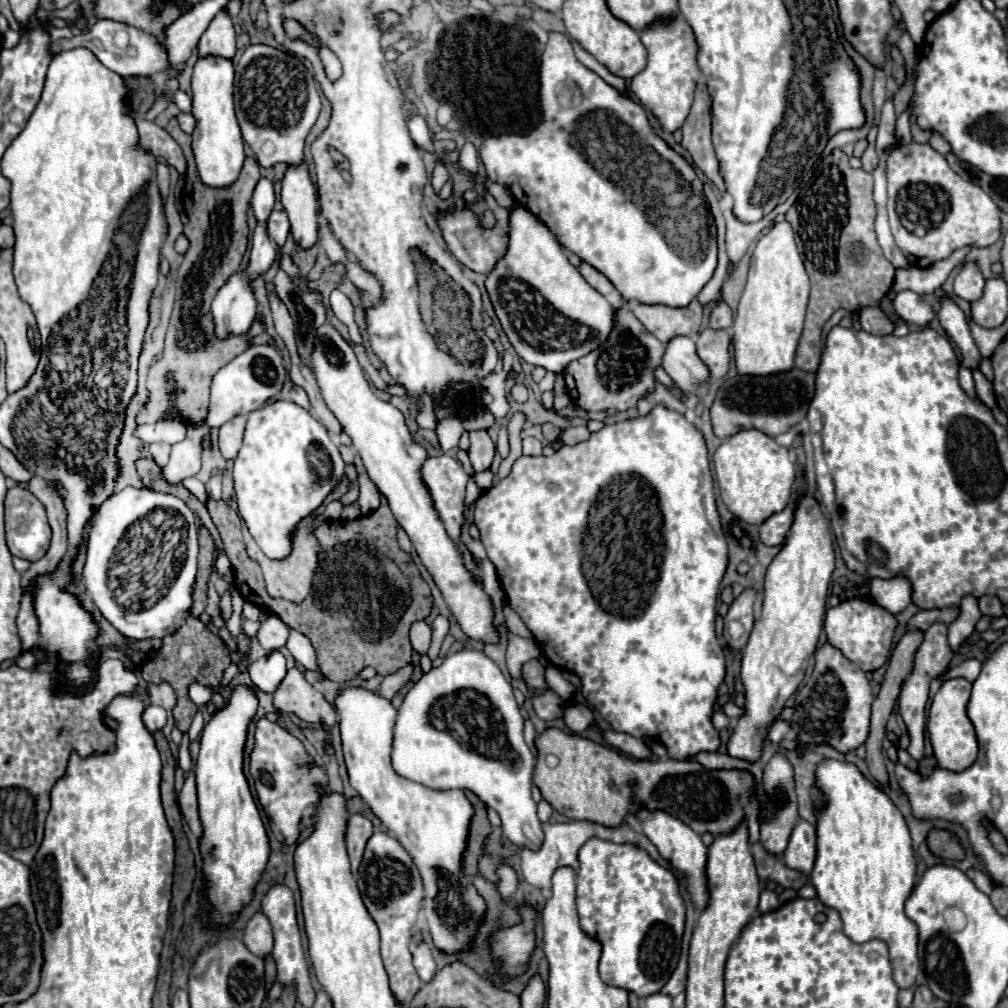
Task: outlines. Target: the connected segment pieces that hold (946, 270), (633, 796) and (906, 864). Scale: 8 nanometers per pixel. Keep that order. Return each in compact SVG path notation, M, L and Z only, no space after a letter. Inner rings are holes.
M964 246L956 250L946 260L940 260L928 268L900 268L894 276L894 290L912 290L918 294L932 294L936 288L944 284L948 274L966 258L966 254L972 250L972 246Z
M546 728L536 736L534 744L538 756L532 782L540 788L542 798L550 802L554 810L572 820L616 826L628 814L634 814L638 806L646 806L684 820L698 834L710 832L712 836L718 836L732 832L744 820L744 806L754 790L754 780L748 772L712 772L702 764L688 760L632 760L592 740L566 734L560 728ZM548 754L558 758L556 768L546 764Z
M822 760L818 766L816 766L816 788L824 794L826 798L826 806L822 806L820 810L816 810L816 862L814 862L814 868L810 872L810 878L812 878L812 884L818 892L818 898L828 904L830 908L838 910L842 922L844 922L844 932L850 940L854 942L868 942L868 940L884 940L890 948L890 962L892 962L892 968L894 968L894 980L900 988L912 988L916 984L916 976L918 976L918 970L920 970L920 960L918 960L918 928L916 924L904 914L904 902L906 898L910 896L912 888L914 888L914 882L916 882L916 858L914 858L914 850L912 850L912 840L910 840L910 832L908 832L908 826L906 826L906 820L904 816L900 814L900 810L896 808L896 804L888 798L888 794L872 784L870 780L864 778L864 774L858 770L856 764L850 764L850 762L840 762L840 760Z

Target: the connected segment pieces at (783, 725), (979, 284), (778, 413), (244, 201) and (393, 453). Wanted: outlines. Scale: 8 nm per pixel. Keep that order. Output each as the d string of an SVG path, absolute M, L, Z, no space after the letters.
M778 720L770 730L770 736L768 736L770 742L780 742L788 730L790 730L790 724L786 720Z
M964 262L960 272L954 278L954 294L972 302L982 296L984 290L984 276L976 262Z
M792 368L786 374L776 374L768 378L734 376L726 380L720 386L716 400L710 408L714 434L718 438L728 438L748 428L756 428L768 436L784 434L786 430L794 428L800 420L806 418L808 404L812 402L812 396L814 396L814 378L816 378L814 374Z
M176 118L170 120L170 124L166 126L166 132L180 144L180 148L188 160L182 204L188 214L188 224L184 226L184 234L190 242L190 246L188 246L188 252L184 254L186 258L178 270L176 304L174 304L170 328L166 334L164 354L162 354L162 358L158 358L158 362L148 372L148 380L146 380L148 402L140 408L136 422L152 424L152 422L158 422L160 418L164 418L164 412L168 410L168 404L170 404L170 392L166 390L164 376L166 376L166 372L174 372L178 386L184 390L176 398L176 408L186 422L200 424L200 422L204 422L206 412L208 412L208 396L210 396L212 376L222 366L226 366L232 358L236 358L238 354L242 354L246 348L250 348L254 344L276 346L276 342L268 336L268 332L254 336L250 342L246 338L248 334L218 338L214 334L214 322L212 322L212 312L210 312L210 304L212 304L212 298L216 296L216 292L228 282L228 278L232 274L236 274L240 270L240 262L242 262L242 256L246 252L246 242L248 242L246 212L250 206L252 190L254 190L256 182L260 180L260 172L258 172L260 166L258 166L256 158L248 156L244 160L244 168L234 184L230 184L226 188L210 188L198 176L196 162L194 162L192 148L190 148L192 138L186 132L182 132Z
M328 322L318 328L314 354L312 354L314 376L322 390L324 402L334 412L344 432L352 438L352 446L360 454L370 480L376 484L380 494L388 500L388 506L398 520L398 524L408 534L416 554L420 556L426 570L432 574L436 586L440 588L450 612L458 620L462 632L482 644L498 644L500 634L494 626L494 604L484 592L482 584L474 580L470 570L464 566L462 554L456 542L448 536L430 496L428 486L422 480L420 468L428 458L426 448L420 446L410 434L404 414L390 402L374 396L364 372L356 360L352 346L332 328Z

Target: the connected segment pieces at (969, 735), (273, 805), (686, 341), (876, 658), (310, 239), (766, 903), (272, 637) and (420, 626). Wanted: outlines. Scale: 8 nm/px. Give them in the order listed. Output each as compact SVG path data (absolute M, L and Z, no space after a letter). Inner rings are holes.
M952 678L940 686L938 694L932 700L932 708L928 716L928 732L930 732L930 742L934 748L938 768L962 772L968 766L972 766L978 756L976 732L974 732L972 722L966 716L966 704L968 704L970 690L972 690L972 682L964 678Z
M260 718L256 722L254 748L250 752L250 774L274 836L282 844L294 844L300 834L298 824L302 810L320 800L320 794L328 784L326 774L320 770L320 766L314 764L312 756L294 734L290 734L284 726L270 722L268 718Z
M674 336L666 344L666 352L662 356L662 368L674 380L674 384L686 392L700 396L700 386L704 386L710 378L708 368L696 356L694 340L688 336Z
M852 598L840 602L834 608L828 608L824 620L828 642L840 648L844 656L854 664L858 664L864 672L874 672L888 662L896 628L898 628L896 616L890 614L886 608L878 606L874 600L866 600L866 598Z
M306 160L286 168L282 178L282 204L288 212L296 244L300 248L314 246L318 240L318 194Z
M764 890L762 896L760 896L758 912L772 912L772 910L776 910L778 906L780 906L780 902L778 902L776 892L772 892L772 890Z
M270 614L268 620L258 630L258 642L262 644L262 648L272 652L272 650L286 646L288 632L290 632L290 626L286 622L282 622L276 614Z
M414 622L410 628L410 642L418 654L426 654L430 648L430 626L426 622Z

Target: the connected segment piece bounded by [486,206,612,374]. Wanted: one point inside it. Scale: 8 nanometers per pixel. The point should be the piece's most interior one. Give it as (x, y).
(551, 315)

